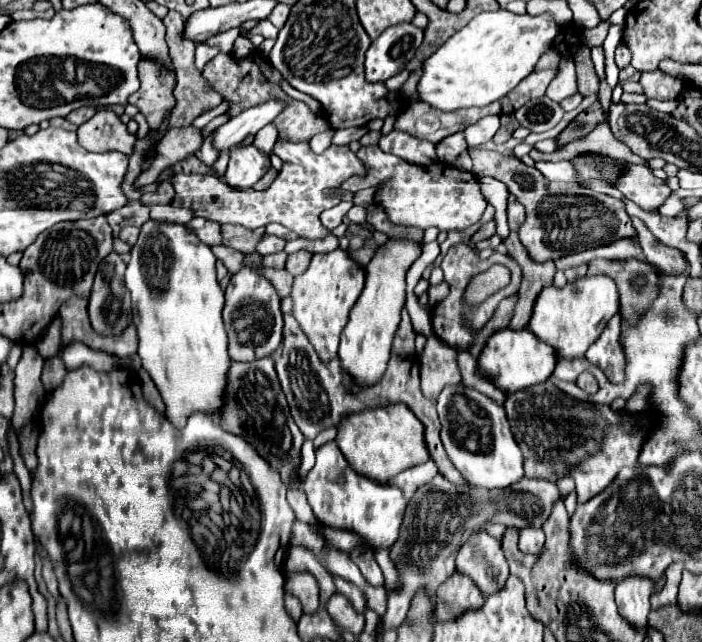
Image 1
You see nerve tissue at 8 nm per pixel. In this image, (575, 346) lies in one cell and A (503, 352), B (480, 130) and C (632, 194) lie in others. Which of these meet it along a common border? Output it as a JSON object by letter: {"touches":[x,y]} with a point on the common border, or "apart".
{"A":{"touches":[542,340]},"B":"apart","C":"apart"}

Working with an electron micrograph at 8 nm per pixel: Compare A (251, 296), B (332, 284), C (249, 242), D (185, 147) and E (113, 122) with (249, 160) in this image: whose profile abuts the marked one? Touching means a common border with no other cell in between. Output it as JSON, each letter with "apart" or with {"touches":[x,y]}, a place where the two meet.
{"A":"apart","B":"apart","C":"apart","D":"apart","E":"apart"}

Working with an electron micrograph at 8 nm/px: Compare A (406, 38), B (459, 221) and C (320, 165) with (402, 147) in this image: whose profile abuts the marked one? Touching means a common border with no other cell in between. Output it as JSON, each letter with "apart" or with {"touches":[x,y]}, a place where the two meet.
{"A":"apart","B":{"touches":[404,159]},"C":"apart"}

